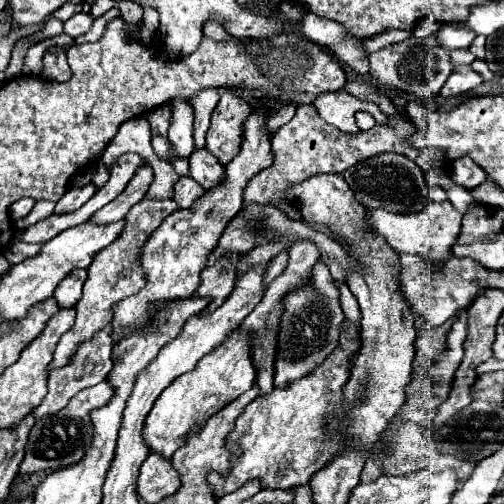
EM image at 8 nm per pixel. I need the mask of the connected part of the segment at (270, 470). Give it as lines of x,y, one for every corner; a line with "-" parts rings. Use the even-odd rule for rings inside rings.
344,322
340,346
324,360
322,366
314,368
310,376
294,380
290,388
274,388
268,396
258,396
246,406
244,414
236,420
236,428
226,440
226,450
230,452
230,472
226,472
226,476
210,472
206,478
212,486
214,498
222,498
250,480
260,480
262,488
296,488
298,484
308,484
310,476
336,456
342,436
334,432
334,426
338,426
334,418
348,408
342,386
350,376
350,358
356,356
358,350
358,328

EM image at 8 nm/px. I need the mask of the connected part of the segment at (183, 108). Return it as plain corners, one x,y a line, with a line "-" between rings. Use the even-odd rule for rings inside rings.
186,100
172,102
172,116
168,128
170,142
174,146
174,154
180,158
188,158
194,150
194,108

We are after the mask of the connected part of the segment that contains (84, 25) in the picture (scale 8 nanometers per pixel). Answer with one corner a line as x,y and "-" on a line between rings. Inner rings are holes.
80,12
76,16
72,16
66,24
64,24
64,32
70,34
70,36
82,36
86,34
90,28
92,28
92,22
94,22
94,16
90,12

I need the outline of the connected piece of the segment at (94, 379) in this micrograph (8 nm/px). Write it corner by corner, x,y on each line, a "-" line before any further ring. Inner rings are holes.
106,326
104,330
100,330
92,340
84,342
76,356
72,358
70,364
66,364
64,368
58,368
58,370
52,370
50,372
50,378
48,378
48,394
44,398
44,404
42,404
42,412
44,414
52,414
52,412
58,412
60,408
64,408
72,396
76,396
80,390
84,388
90,388
90,386
96,386
98,382
106,380
108,372
112,370
114,362
112,362
112,338
110,338
110,326

